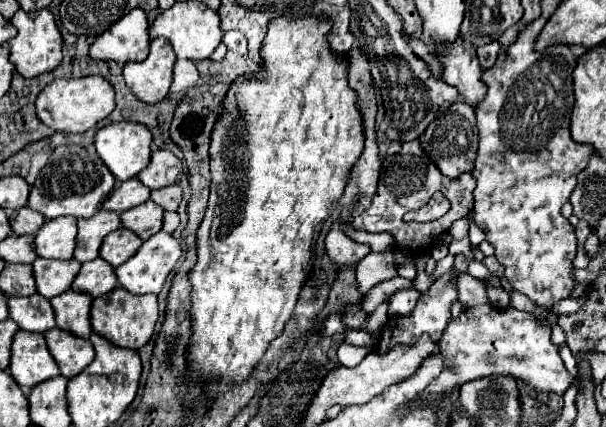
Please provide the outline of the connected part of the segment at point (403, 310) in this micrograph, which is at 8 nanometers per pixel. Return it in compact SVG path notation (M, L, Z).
M408 288L408 290L398 290L392 294L390 298L390 308L388 308L388 316L398 318L398 316L406 316L410 314L410 310L414 310L418 302L418 290Z

